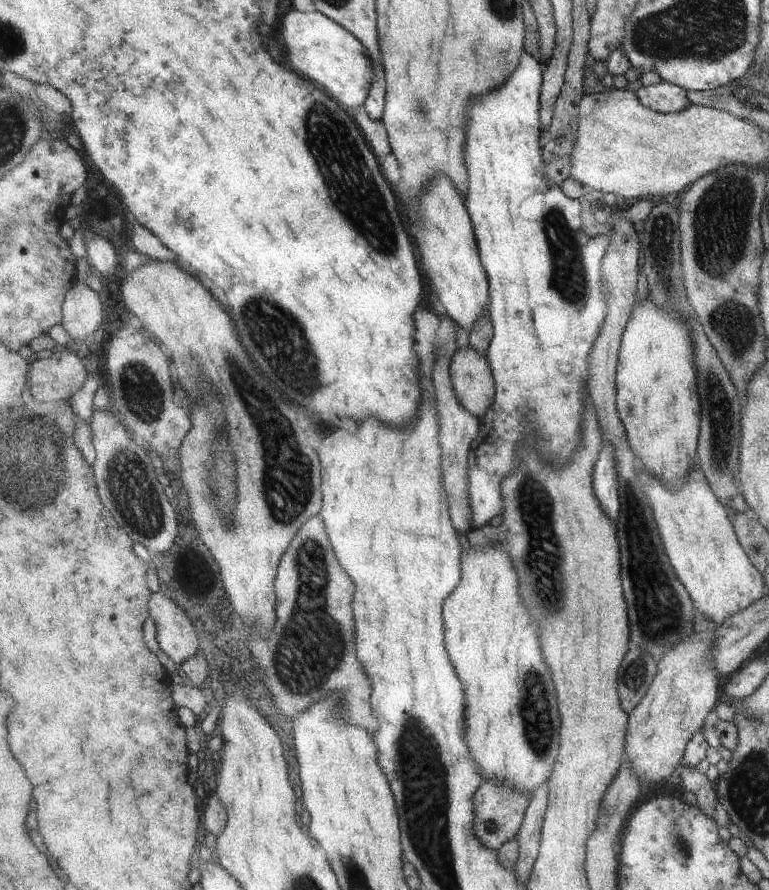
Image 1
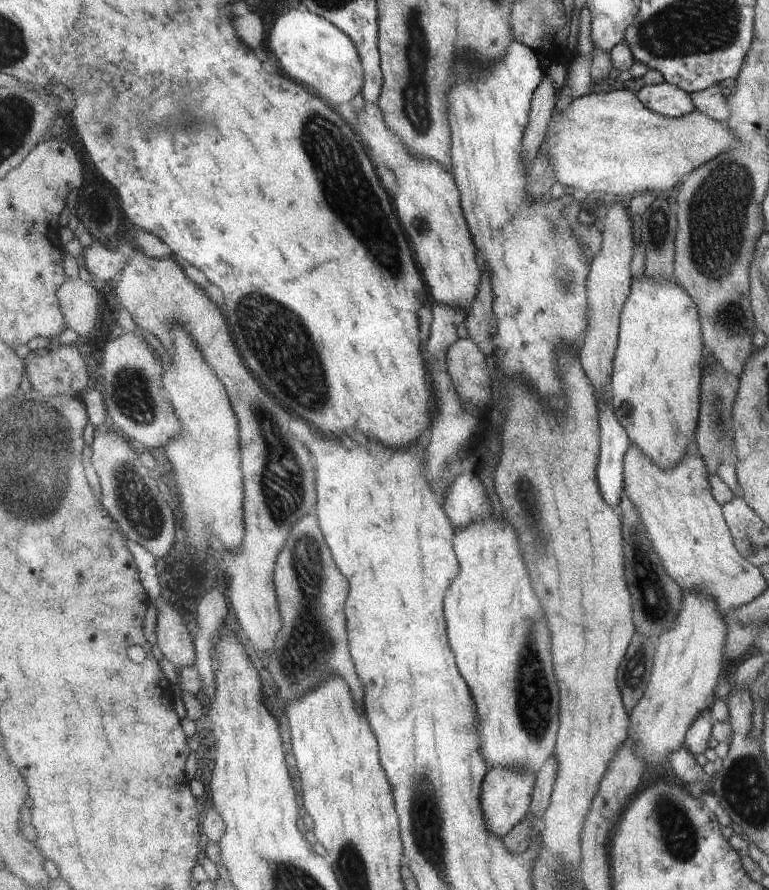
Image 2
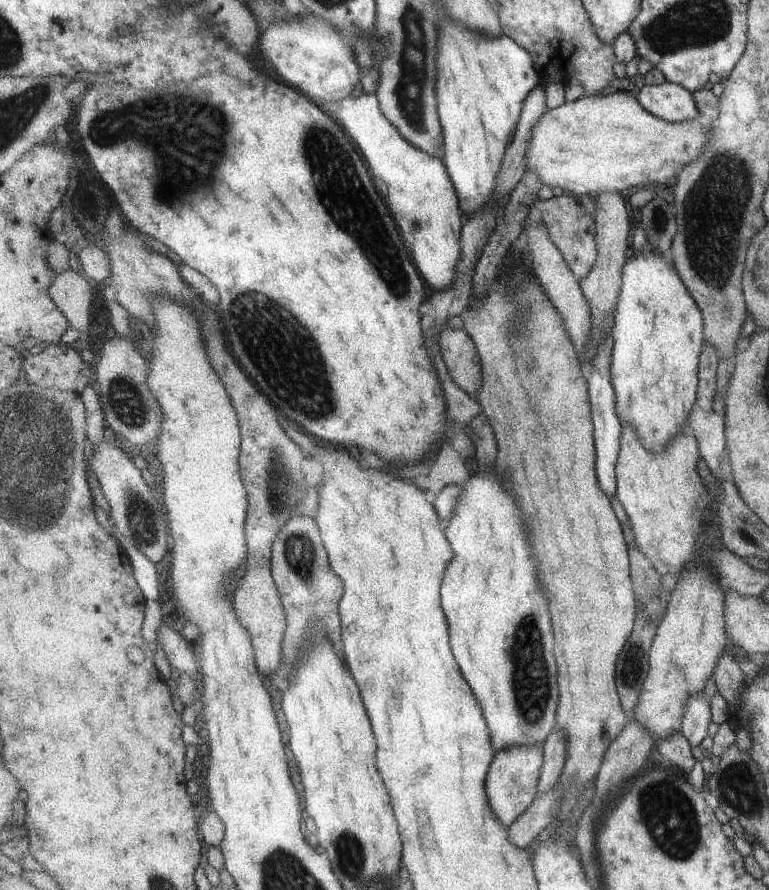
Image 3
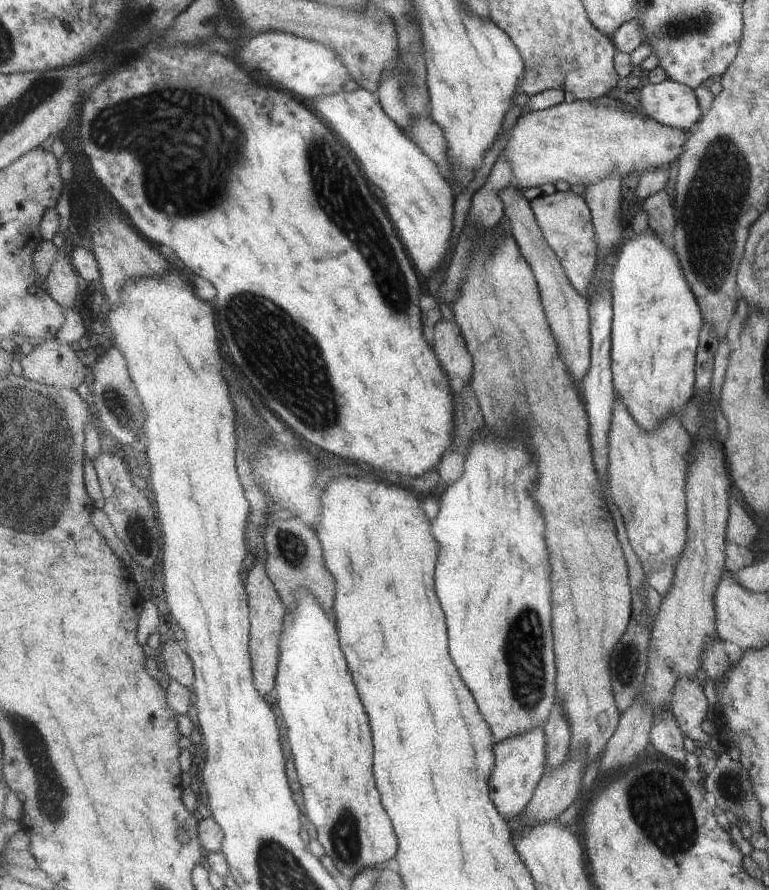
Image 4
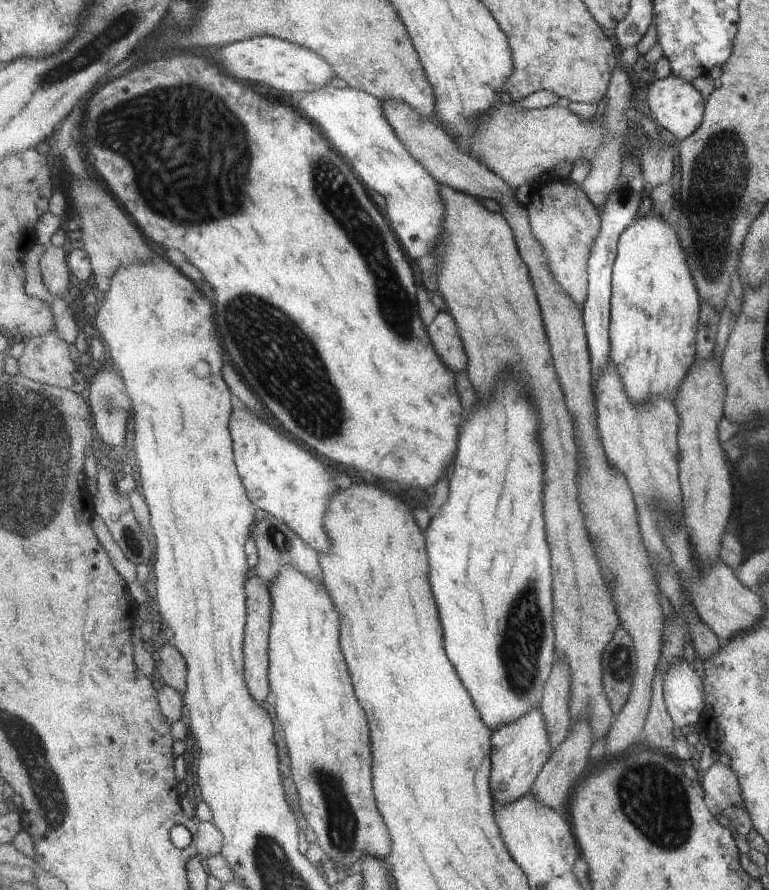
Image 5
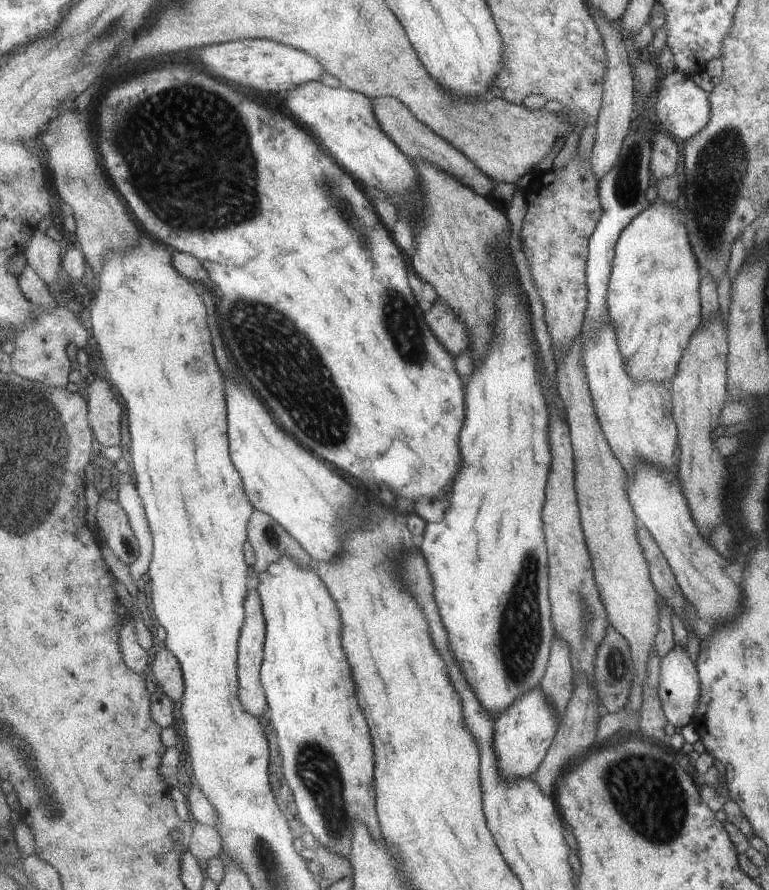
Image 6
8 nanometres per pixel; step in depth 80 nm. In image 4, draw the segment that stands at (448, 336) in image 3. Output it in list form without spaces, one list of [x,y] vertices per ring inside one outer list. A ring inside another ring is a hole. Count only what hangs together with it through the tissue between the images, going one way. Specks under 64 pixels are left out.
[[[441,319],[434,325],[433,349],[450,378],[460,377],[470,384],[473,378],[473,358],[458,324]]]

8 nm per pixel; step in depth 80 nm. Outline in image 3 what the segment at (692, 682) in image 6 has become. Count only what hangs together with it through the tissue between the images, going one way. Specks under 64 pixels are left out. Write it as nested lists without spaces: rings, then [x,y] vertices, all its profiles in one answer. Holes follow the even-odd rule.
[[[705,692],[693,694],[685,706],[684,722],[681,732],[692,746],[700,746],[707,737],[710,723],[710,708]]]

